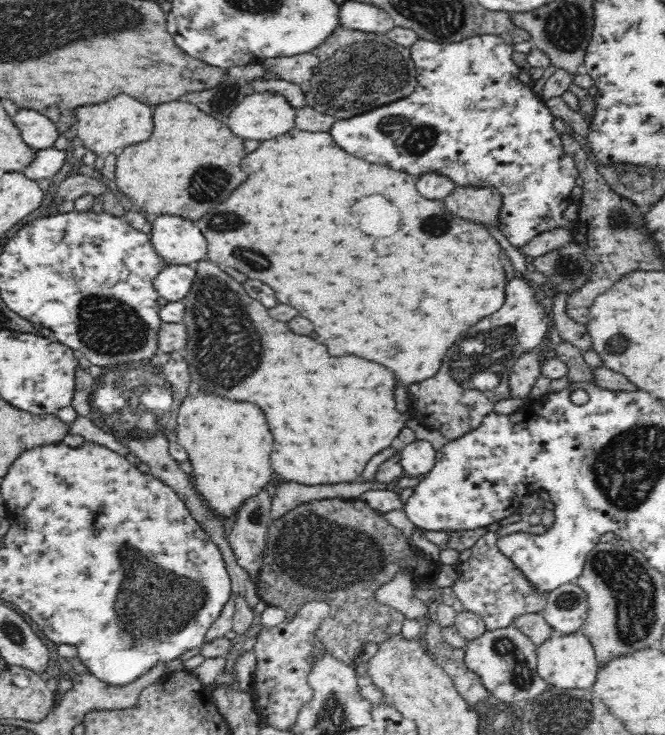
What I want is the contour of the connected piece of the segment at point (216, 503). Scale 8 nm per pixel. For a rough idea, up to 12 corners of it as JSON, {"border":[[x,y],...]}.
{"border":[[186,396],[176,431],[218,517],[272,480],[264,412]]}

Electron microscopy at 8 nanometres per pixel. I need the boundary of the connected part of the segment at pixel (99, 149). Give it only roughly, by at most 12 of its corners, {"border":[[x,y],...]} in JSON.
{"border":[[128,94],[79,106],[76,141],[97,155],[144,142],[152,106]]}

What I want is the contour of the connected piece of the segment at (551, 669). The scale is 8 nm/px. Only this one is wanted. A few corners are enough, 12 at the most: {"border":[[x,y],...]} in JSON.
{"border":[[581,629],[536,650],[550,686],[592,689],[599,662]]}

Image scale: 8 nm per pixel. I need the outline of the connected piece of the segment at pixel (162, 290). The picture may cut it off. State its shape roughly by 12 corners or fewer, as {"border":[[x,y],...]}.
{"border":[[194,264],[167,265],[154,289],[168,302],[182,301],[196,280]]}

